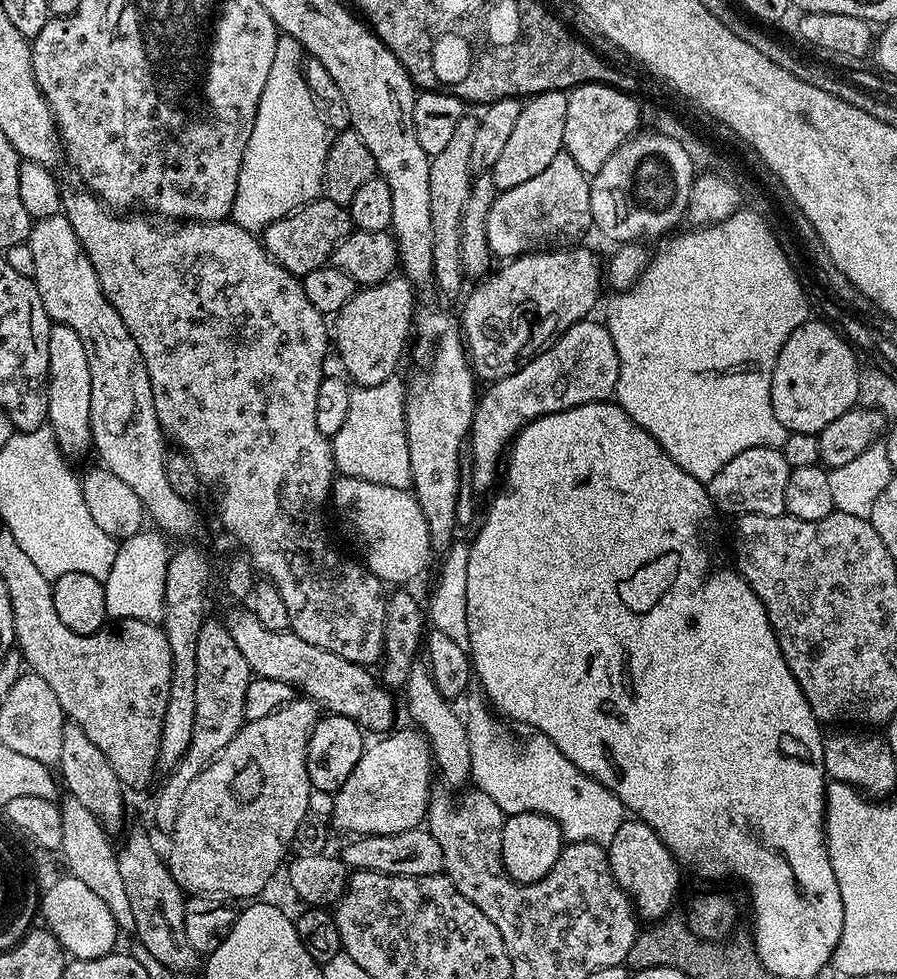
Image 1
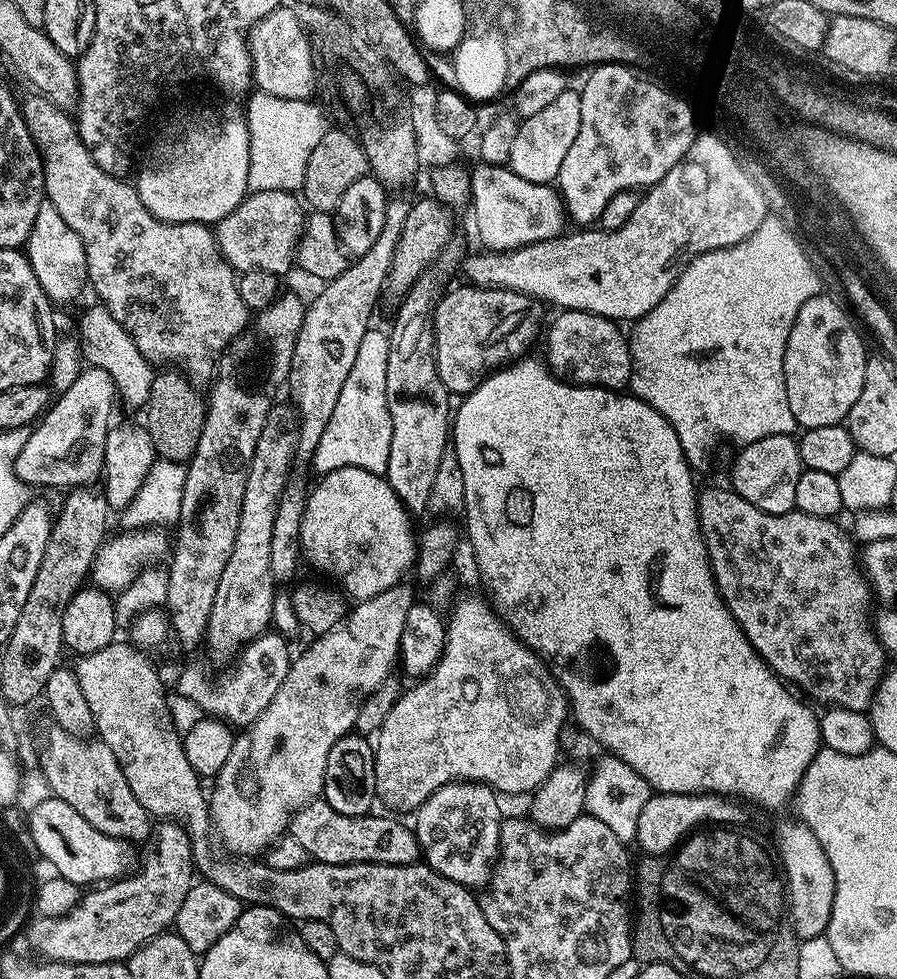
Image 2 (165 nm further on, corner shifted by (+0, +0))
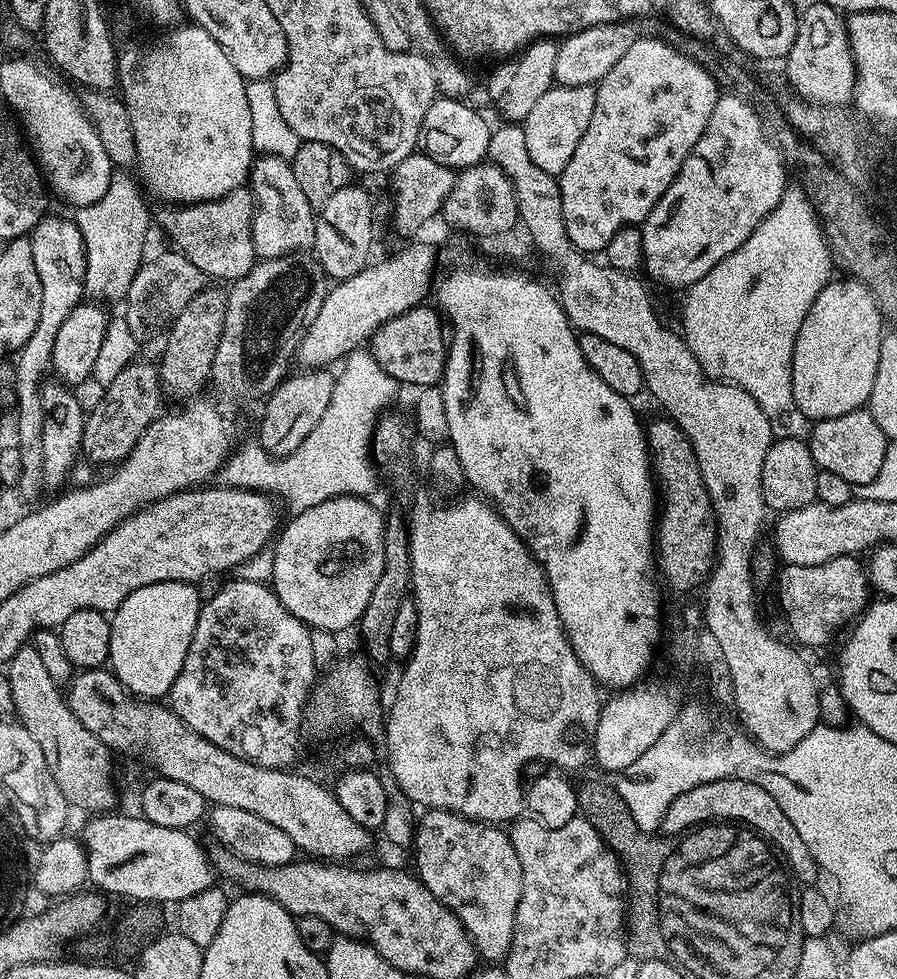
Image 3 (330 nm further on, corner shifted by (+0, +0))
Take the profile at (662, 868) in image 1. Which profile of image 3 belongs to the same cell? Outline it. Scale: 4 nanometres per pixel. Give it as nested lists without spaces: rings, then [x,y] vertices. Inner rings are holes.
[[[719,780],[694,786],[694,790],[686,790],[674,798],[674,802],[670,802],[659,831],[665,836],[678,836],[709,822],[735,822],[740,826],[751,826],[765,840],[772,841],[776,851],[788,861],[792,875],[801,885],[812,886],[817,883],[816,875],[821,875],[822,869],[816,863],[814,854],[806,850],[806,842],[802,842],[798,830],[794,830],[794,822],[782,814],[782,806],[778,806],[778,802],[774,802],[774,798],[770,798],[762,786],[741,780]]]

